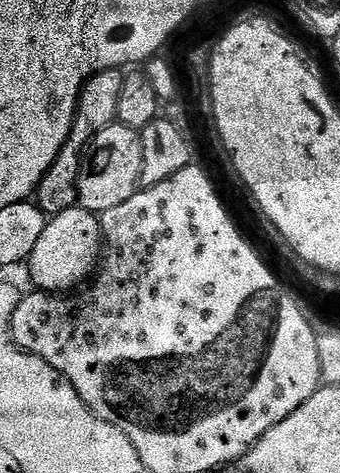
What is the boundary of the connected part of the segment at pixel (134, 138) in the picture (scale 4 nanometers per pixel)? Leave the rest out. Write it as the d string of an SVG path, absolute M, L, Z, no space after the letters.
M113 124L104 127L96 139L92 139L86 156L82 158L78 180L78 205L89 213L101 215L128 203L140 188L140 171L144 167L144 147L139 130L127 125Z

